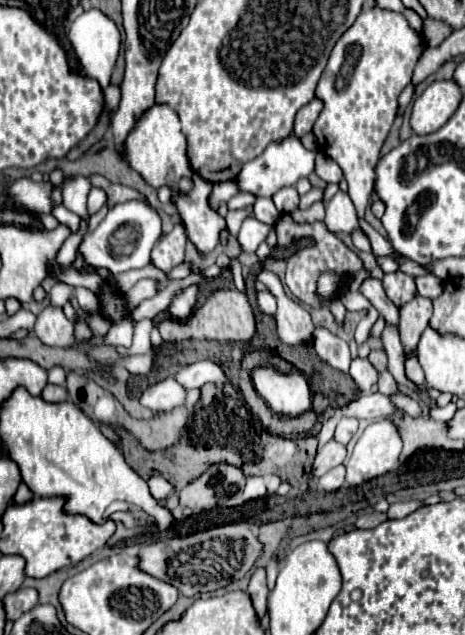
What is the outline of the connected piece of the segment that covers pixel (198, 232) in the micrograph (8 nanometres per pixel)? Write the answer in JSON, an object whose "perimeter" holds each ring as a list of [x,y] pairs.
{"perimeter":[[[193,174],[193,188],[187,194],[173,192],[171,198],[187,226],[189,240],[201,254],[209,254],[217,246],[219,234],[227,228],[225,220],[207,204],[211,188],[211,182],[203,182],[199,174]]]}

